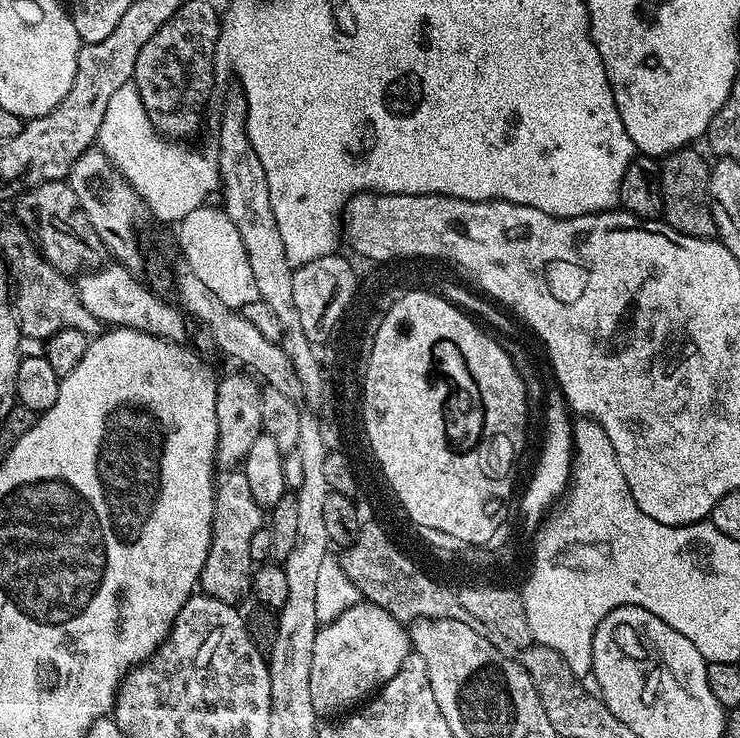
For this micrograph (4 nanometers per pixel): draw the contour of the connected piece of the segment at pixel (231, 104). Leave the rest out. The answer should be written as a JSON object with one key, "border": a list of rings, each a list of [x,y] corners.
{"border":[[[235,91],[225,98],[224,109],[220,112],[220,152],[215,153],[216,163],[220,165],[222,192],[224,188],[222,209],[241,234],[259,299],[264,300],[266,306],[270,306],[274,314],[278,314],[278,322],[282,322],[282,345],[293,362],[304,391],[309,397],[312,395],[316,398],[321,395],[324,369],[321,367],[320,357],[317,356],[317,349],[306,338],[306,334],[302,334],[302,322],[298,322],[298,309],[294,306],[294,264],[286,254],[286,246],[282,244],[282,234],[278,230],[277,205],[266,182],[266,170],[262,168],[262,162],[258,160],[258,154],[248,137],[248,99],[243,91]]]}

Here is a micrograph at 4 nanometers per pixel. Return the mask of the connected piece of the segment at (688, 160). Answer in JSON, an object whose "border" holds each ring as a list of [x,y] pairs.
{"border":[[[695,147],[680,148],[677,152],[671,152],[659,161],[660,185],[662,186],[662,202],[664,203],[663,223],[669,224],[674,230],[678,230],[687,236],[711,240],[717,235],[716,219],[710,202],[708,187],[710,186],[710,164],[704,161],[700,152],[695,152]]]}

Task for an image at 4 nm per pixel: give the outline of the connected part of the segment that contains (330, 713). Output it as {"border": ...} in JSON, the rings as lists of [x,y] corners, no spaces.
{"border":[[[359,602],[350,606],[341,616],[325,623],[314,638],[314,662],[310,666],[314,710],[321,717],[336,718],[363,705],[398,674],[409,655],[410,632],[403,623],[374,604]]]}

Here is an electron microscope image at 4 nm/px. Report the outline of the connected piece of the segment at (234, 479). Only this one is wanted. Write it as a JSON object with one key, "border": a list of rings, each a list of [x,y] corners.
{"border":[[[243,470],[225,471],[216,486],[210,550],[200,571],[198,588],[203,595],[235,605],[239,605],[240,600],[249,599],[254,571],[254,562],[250,558],[250,538],[254,538],[254,534],[258,534],[265,524],[265,509],[254,502],[254,493]]]}

